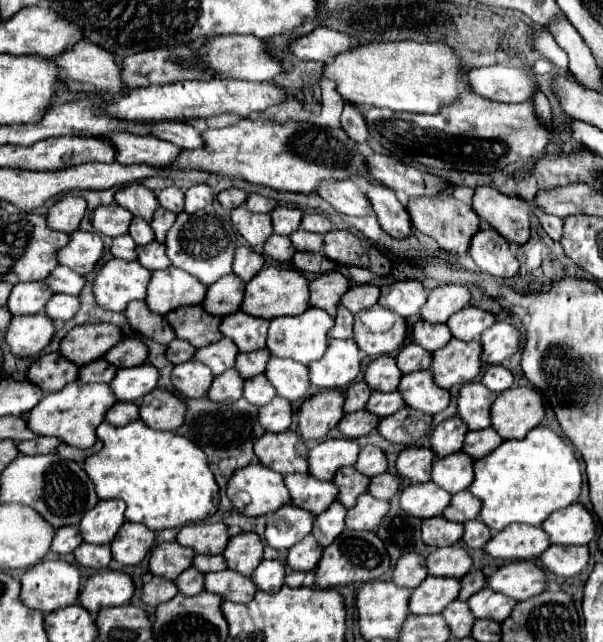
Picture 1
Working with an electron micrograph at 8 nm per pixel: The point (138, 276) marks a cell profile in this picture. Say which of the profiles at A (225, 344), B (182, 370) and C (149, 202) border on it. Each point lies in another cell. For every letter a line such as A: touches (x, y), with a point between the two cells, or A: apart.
A: apart
B: apart
C: apart

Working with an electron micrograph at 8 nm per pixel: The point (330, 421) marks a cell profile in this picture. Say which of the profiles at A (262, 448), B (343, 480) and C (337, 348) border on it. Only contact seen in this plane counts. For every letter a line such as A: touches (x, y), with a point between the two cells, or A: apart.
A: touches (301, 436)
B: apart
C: touches (330, 388)

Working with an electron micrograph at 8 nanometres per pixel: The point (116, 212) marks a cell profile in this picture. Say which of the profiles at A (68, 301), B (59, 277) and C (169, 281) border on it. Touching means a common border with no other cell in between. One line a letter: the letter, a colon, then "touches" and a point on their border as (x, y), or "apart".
A: apart
B: apart
C: apart

